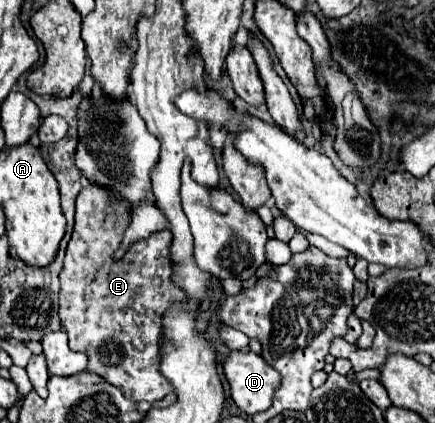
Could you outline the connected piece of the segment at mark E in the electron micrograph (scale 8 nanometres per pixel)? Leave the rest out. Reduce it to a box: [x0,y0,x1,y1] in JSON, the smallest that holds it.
[59,183,175,401]

